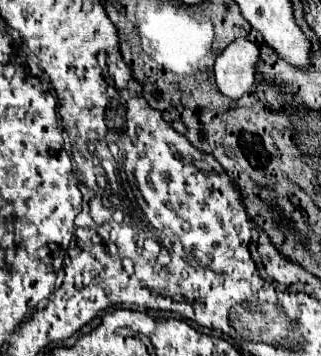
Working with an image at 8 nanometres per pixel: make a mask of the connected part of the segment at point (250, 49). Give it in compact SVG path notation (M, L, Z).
M242 40L232 42L232 54L218 56L214 72L220 92L238 100L254 84L258 72L258 46L242 44Z

